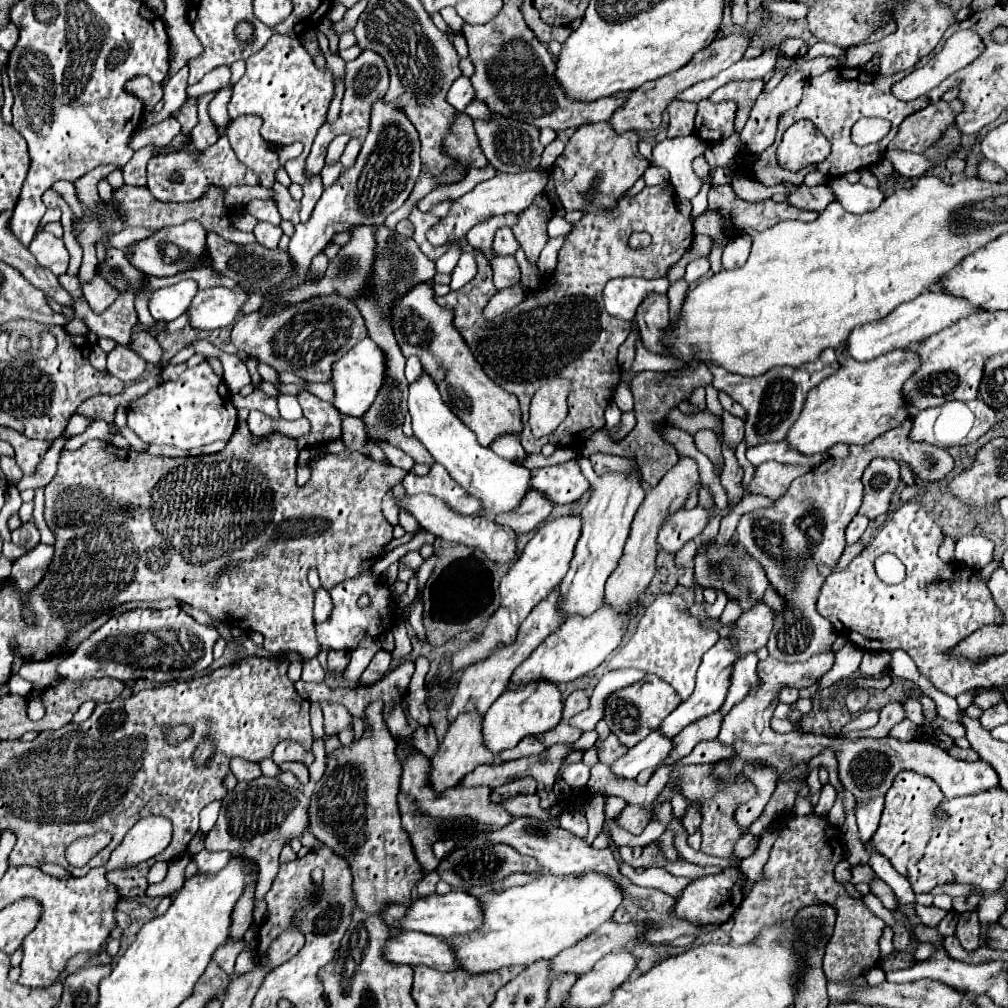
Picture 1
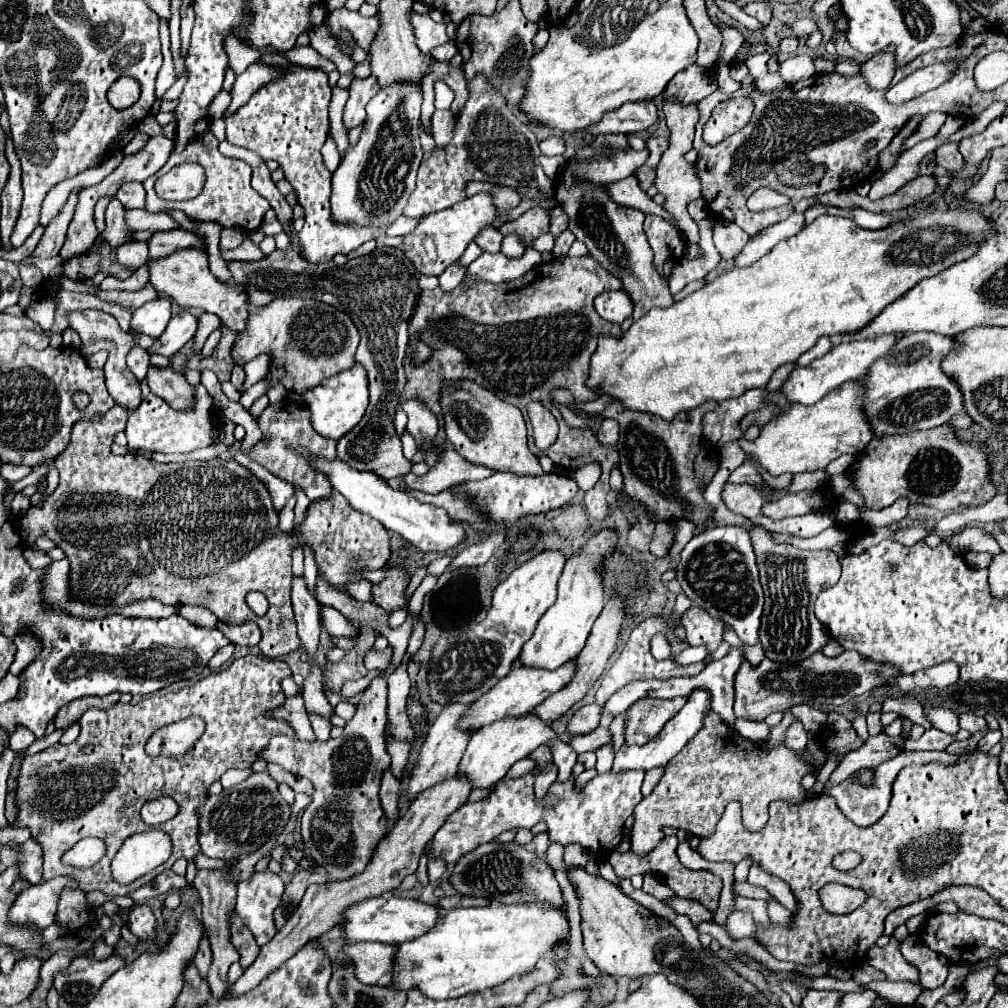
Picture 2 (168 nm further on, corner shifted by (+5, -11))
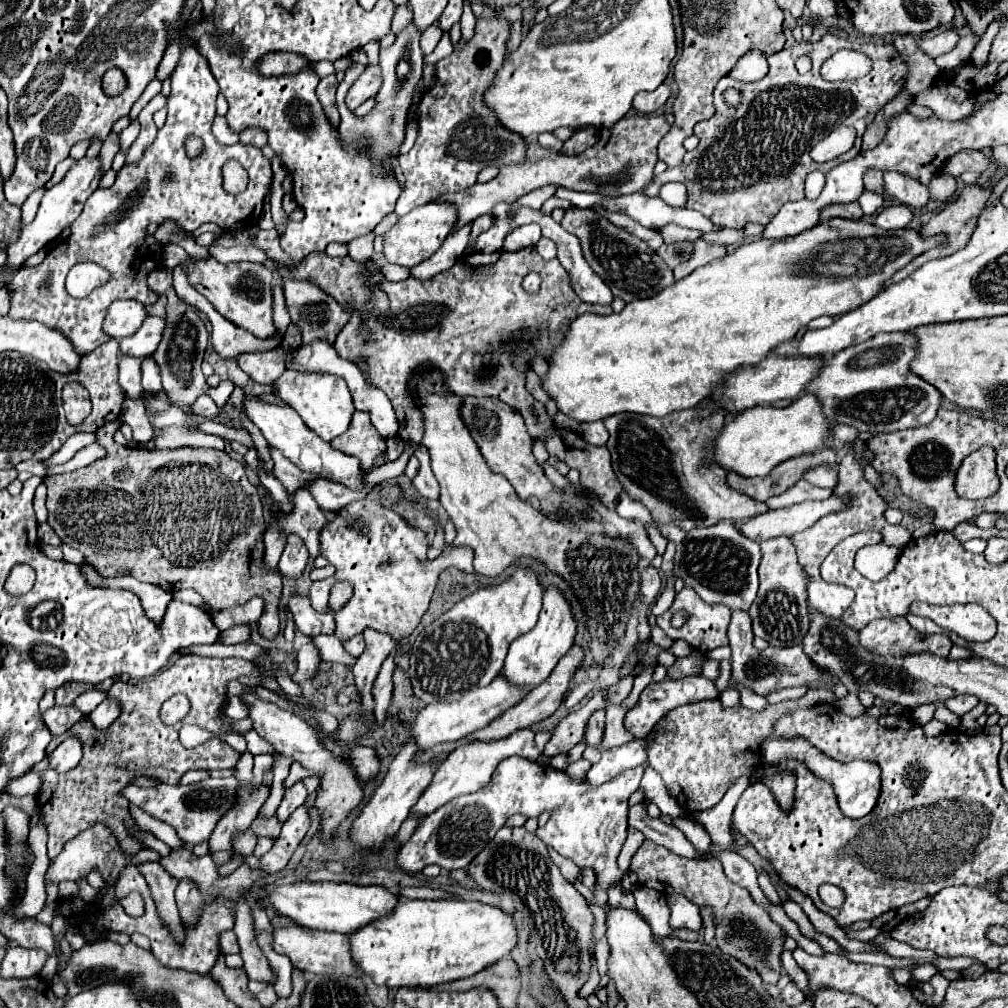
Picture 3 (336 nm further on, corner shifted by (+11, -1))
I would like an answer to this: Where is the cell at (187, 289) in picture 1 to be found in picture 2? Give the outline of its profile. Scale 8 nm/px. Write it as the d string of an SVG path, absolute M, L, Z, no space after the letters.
M157 297L155 301L149 301L133 311L131 329L151 337L159 337L163 335L169 319L171 319L171 299Z

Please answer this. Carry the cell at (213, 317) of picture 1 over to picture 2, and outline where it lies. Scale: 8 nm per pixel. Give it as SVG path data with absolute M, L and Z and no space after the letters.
M181 311L175 317L171 317L165 333L147 351L171 357L171 355L175 355L181 347L185 347L195 337L197 327L199 327L199 319L195 315L191 315L189 311Z

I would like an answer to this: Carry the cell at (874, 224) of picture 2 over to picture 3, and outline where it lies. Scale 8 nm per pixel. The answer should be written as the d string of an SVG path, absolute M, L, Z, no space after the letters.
M893 203L875 215L875 225L881 229L905 229L911 221L913 211L901 203Z

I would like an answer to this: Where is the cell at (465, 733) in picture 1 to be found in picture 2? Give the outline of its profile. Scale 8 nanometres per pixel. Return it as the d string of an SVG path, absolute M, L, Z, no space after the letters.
M455 773L451 779L441 781L439 785L433 785L433 787L421 791L411 801L407 813L389 831L387 839L383 839L377 845L371 863L367 865L367 869L361 875L351 877L351 879L345 879L345 881L329 881L329 883L323 883L323 885L309 885L307 891L305 891L305 895L303 895L303 899L301 899L301 903L291 913L291 917L287 919L287 923L283 925L283 929L279 929L277 935L267 945L261 947L261 953L255 959L255 963L249 965L245 969L245 973L227 989L227 993L223 995L223 999L233 999L233 997L241 997L241 995L249 993L267 975L271 975L285 961L289 961L307 941L321 937L333 925L337 925L343 919L343 913L351 905L355 905L359 901L365 901L365 899L371 899L371 897L379 897L379 895L395 889L403 881L405 875L415 873L419 855L423 853L423 849L427 847L427 843L433 839L433 835L437 833L437 829L447 821L447 817L467 801L469 791L471 791L471 781L467 777L459 777L459 773Z

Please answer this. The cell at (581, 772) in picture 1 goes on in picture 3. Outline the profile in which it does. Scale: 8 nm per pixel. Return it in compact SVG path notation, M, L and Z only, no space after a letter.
M521 729L515 731L513 735L497 741L497 743L467 743L461 745L457 751L453 751L453 755L449 755L449 759L445 759L445 763L441 763L437 767L437 773L433 775L429 787L423 791L423 795L419 797L419 801L411 807L411 815L419 815L425 817L429 813L433 813L435 809L439 809L441 805L445 805L447 801L465 795L465 793L475 793L481 787L485 787L497 767L497 763L509 755L521 755L525 759L535 761L541 751L535 747L533 741L533 731L531 729Z

